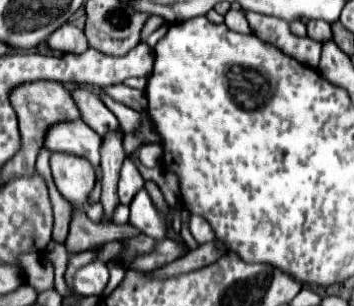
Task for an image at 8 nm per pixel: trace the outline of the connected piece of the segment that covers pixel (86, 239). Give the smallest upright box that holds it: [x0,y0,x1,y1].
[65,211,141,255]

